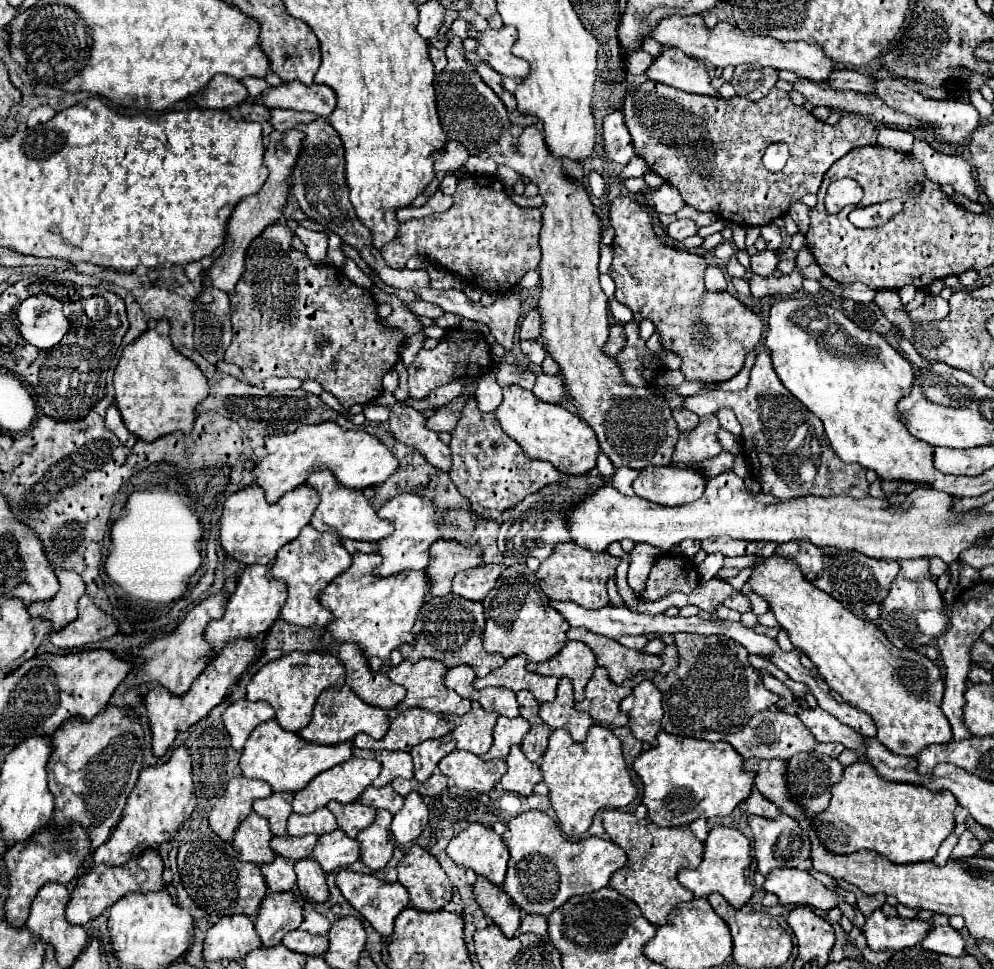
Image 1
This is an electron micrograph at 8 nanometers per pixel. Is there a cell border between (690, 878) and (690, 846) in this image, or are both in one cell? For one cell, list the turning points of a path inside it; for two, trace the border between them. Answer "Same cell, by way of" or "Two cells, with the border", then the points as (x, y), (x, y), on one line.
Two cells, with the border (695, 898), (695, 895), (678, 881), (677, 876), (682, 869), (696, 868), (702, 863), (705, 849), (704, 842)

